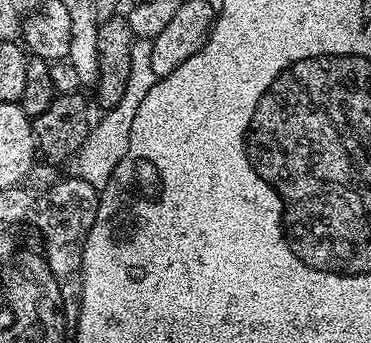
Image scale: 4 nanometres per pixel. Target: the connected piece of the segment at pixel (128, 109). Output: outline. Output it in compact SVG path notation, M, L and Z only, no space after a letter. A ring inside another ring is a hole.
M133 41L130 80L126 80L126 92L122 92L122 100L118 100L114 108L103 111L97 122L95 119L94 125L89 129L88 139L80 145L80 150L74 156L75 177L86 180L86 184L90 184L98 192L106 188L106 184L114 176L114 168L118 168L118 160L126 156L126 148L130 148L130 128L134 128L134 116L138 116L138 107L142 105L142 100L146 100L146 92L150 92L150 88L154 88L156 83L157 76L150 64L151 51L151 41Z

